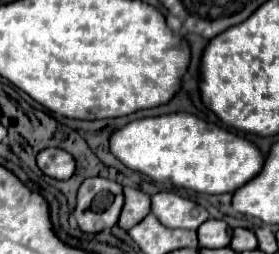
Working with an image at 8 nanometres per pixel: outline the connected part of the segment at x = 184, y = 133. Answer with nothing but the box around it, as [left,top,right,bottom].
[109,112,263,194]

